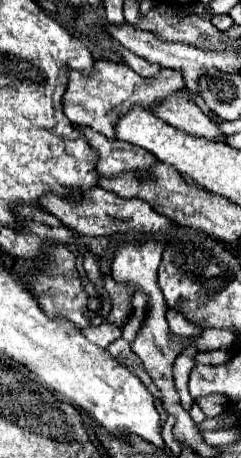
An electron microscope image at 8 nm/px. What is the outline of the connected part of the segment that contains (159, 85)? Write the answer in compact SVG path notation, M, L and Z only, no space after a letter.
M95 62L95 72L91 76L71 72L69 74L69 86L63 96L63 110L65 116L79 126L89 126L95 132L107 136L109 140L115 140L115 122L131 110L135 104L153 110L157 104L161 104L167 96L183 88L183 76L175 70L161 70L153 78L143 78L135 74L129 66L125 64L115 64L115 62Z

